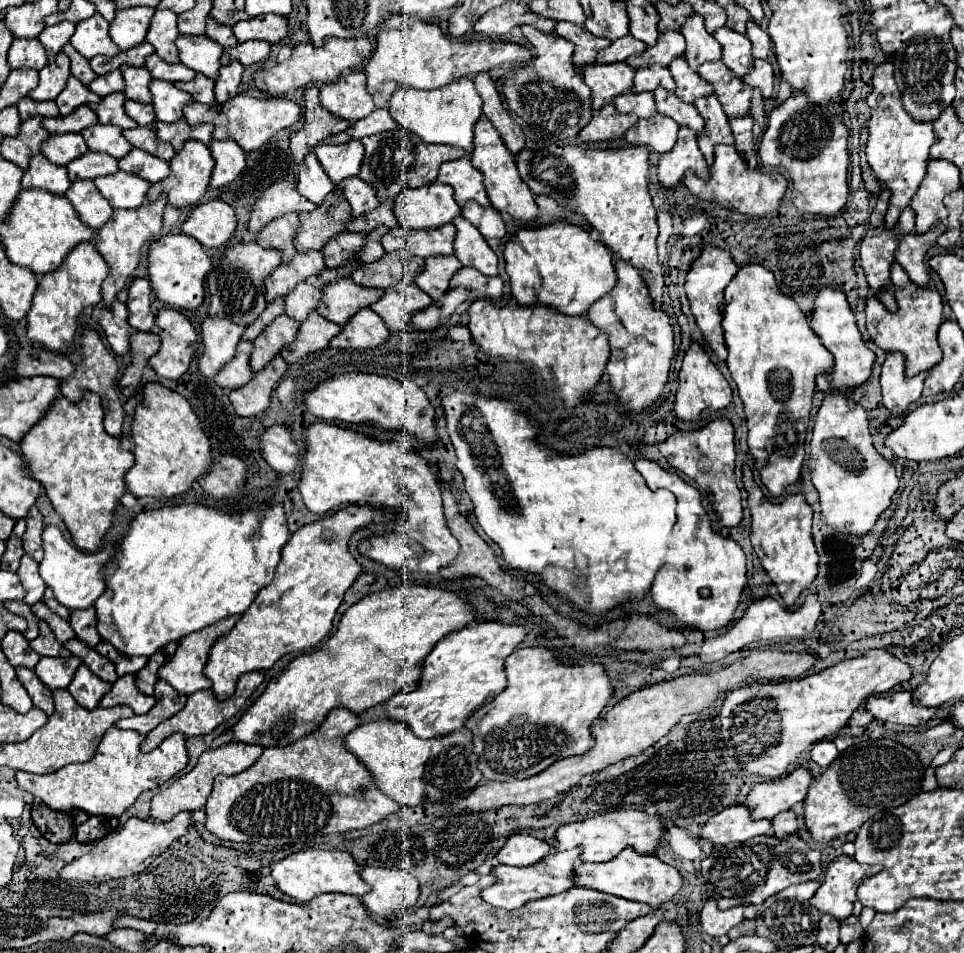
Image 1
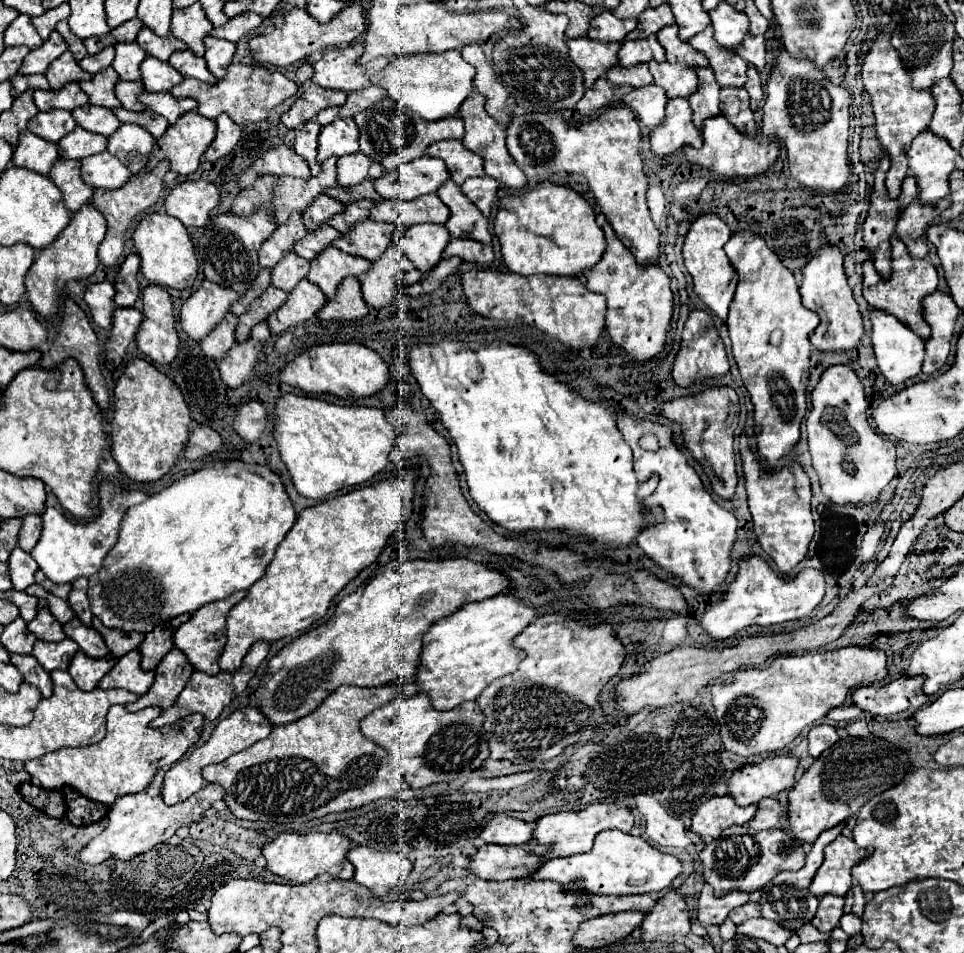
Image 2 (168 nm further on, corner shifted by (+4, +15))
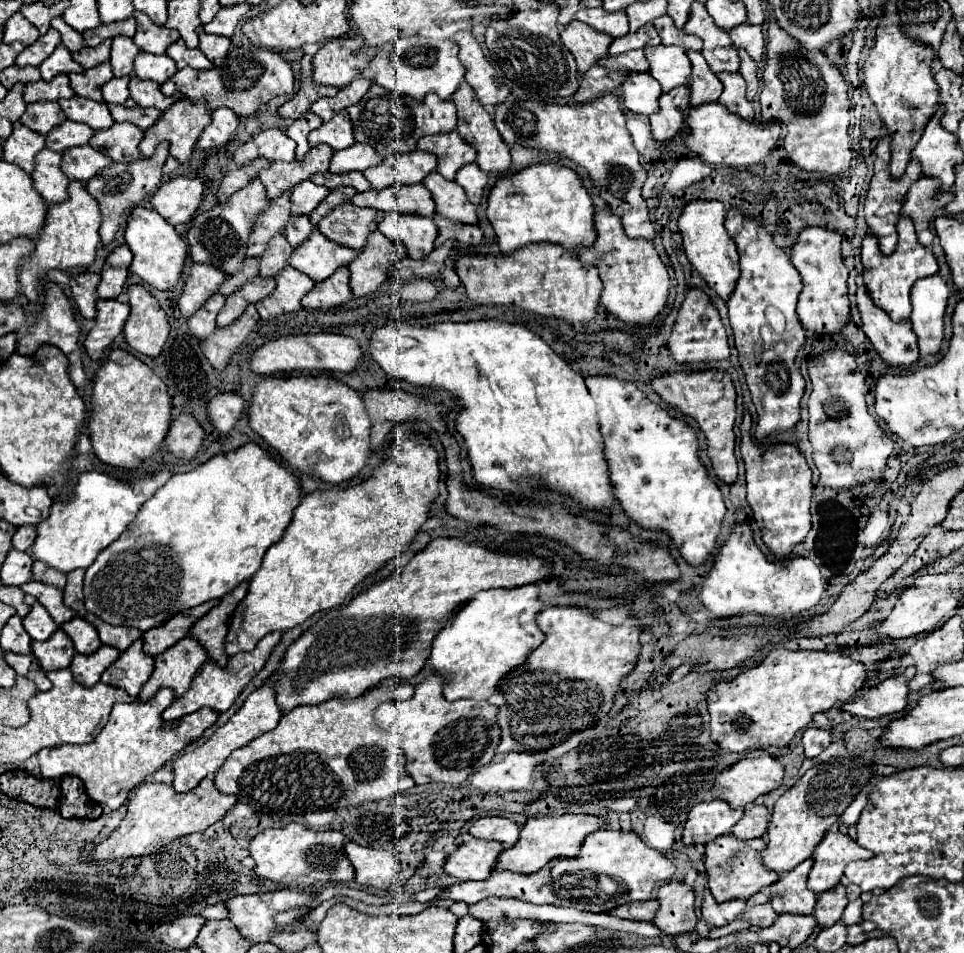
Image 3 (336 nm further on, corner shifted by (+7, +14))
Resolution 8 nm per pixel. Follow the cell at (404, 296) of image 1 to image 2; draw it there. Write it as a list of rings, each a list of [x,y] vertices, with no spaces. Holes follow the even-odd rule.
[[[393,242],[383,252],[383,256],[373,262],[371,270],[359,278],[365,302],[375,310],[393,304],[399,280],[411,286],[421,280],[421,274],[417,272],[413,262],[405,256],[405,252],[401,252],[401,248]]]

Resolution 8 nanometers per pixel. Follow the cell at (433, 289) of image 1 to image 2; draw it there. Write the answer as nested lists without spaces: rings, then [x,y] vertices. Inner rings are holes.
[[[419,224],[409,226],[395,232],[397,244],[405,250],[409,260],[421,274],[433,270],[433,266],[441,260],[443,250],[447,248],[451,236],[441,224]]]

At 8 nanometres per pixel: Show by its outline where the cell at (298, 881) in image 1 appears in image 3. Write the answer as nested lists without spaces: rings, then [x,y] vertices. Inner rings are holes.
[[[290,823],[282,829],[264,829],[250,841],[250,855],[256,861],[256,875],[290,887],[312,887],[316,883],[350,883],[354,867],[344,853],[346,837],[342,831],[312,831],[304,825]]]

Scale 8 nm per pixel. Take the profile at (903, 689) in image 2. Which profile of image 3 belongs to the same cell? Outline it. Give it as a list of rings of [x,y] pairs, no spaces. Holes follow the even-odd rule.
[[[894,675],[878,683],[876,687],[868,689],[854,703],[850,701],[842,705],[842,711],[848,711],[850,715],[856,717],[876,719],[904,711],[906,697],[908,697],[908,679],[904,675]]]

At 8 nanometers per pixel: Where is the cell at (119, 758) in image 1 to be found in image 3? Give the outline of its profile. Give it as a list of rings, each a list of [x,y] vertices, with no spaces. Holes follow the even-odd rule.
[[[162,687],[148,701],[134,703],[116,703],[112,707],[110,719],[96,737],[96,741],[86,745],[60,745],[42,749],[38,753],[40,775],[44,779],[60,779],[64,775],[76,775],[84,781],[90,799],[106,805],[110,809],[118,809],[128,793],[144,783],[148,775],[158,771],[172,755],[188,747],[192,741],[200,739],[202,733],[212,727],[218,719],[218,713],[210,707],[202,707],[186,717],[176,721],[164,721],[162,711],[174,701],[174,689]]]

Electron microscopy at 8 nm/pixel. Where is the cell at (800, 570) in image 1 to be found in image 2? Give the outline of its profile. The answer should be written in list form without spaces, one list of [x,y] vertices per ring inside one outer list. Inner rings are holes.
[[[741,436],[739,452],[743,460],[743,476],[745,476],[747,496],[749,496],[749,512],[753,516],[753,530],[757,534],[757,540],[761,548],[773,558],[781,574],[789,574],[805,558],[807,546],[815,532],[811,506],[809,506],[811,502],[809,476],[803,472],[803,468],[797,462],[791,462],[789,466],[785,466],[781,472],[775,472],[775,474],[769,474],[757,468],[757,460],[753,452],[749,450],[745,436]]]

